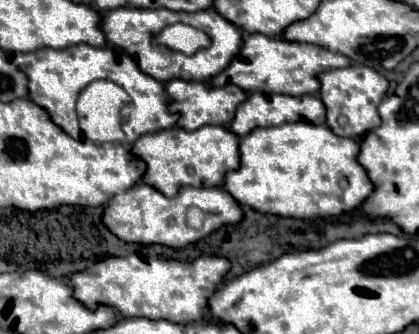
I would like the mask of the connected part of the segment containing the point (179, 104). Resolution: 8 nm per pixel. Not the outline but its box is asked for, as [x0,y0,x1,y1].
[164,80,246,130]

